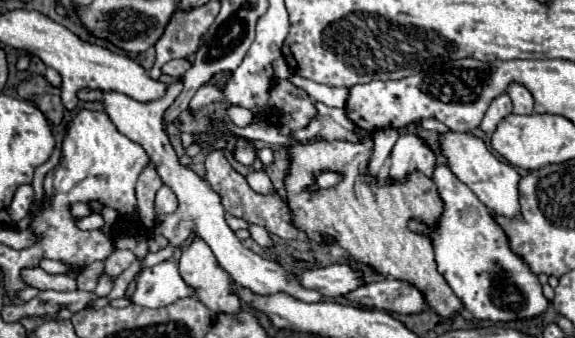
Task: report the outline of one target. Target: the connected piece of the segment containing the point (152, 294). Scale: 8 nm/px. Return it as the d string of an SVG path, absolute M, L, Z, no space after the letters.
M164 260L136 276L136 292L130 296L134 304L146 308L162 308L182 296L194 296L194 290L178 276L178 266Z

